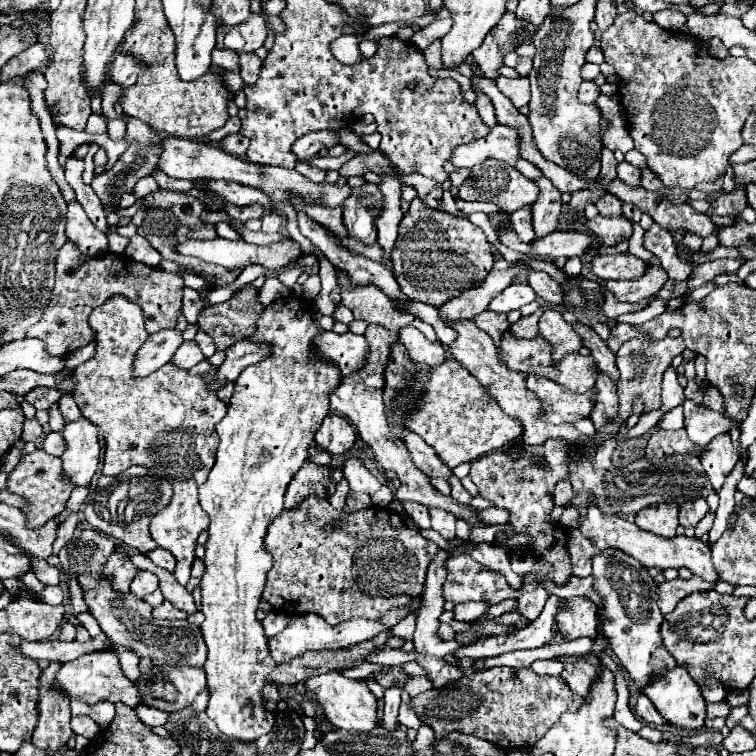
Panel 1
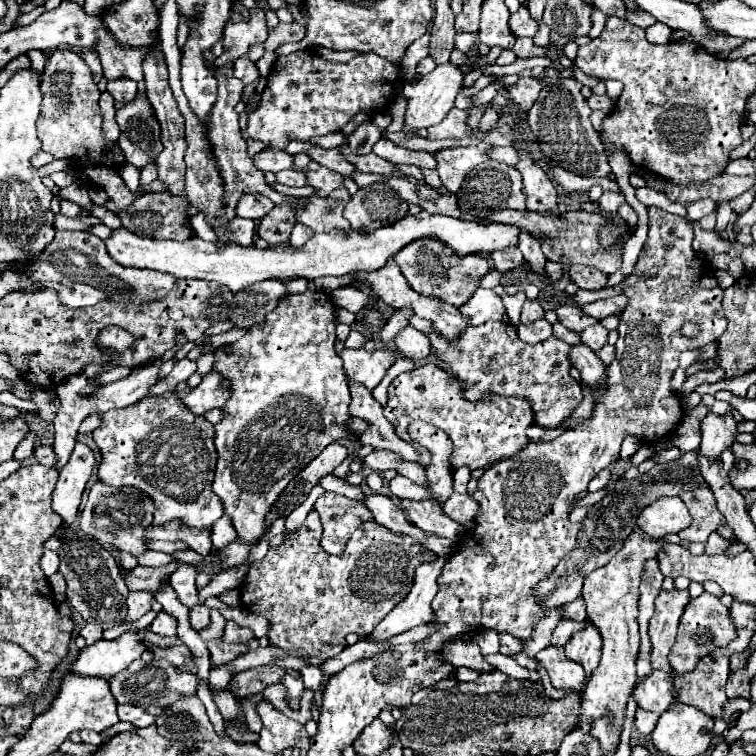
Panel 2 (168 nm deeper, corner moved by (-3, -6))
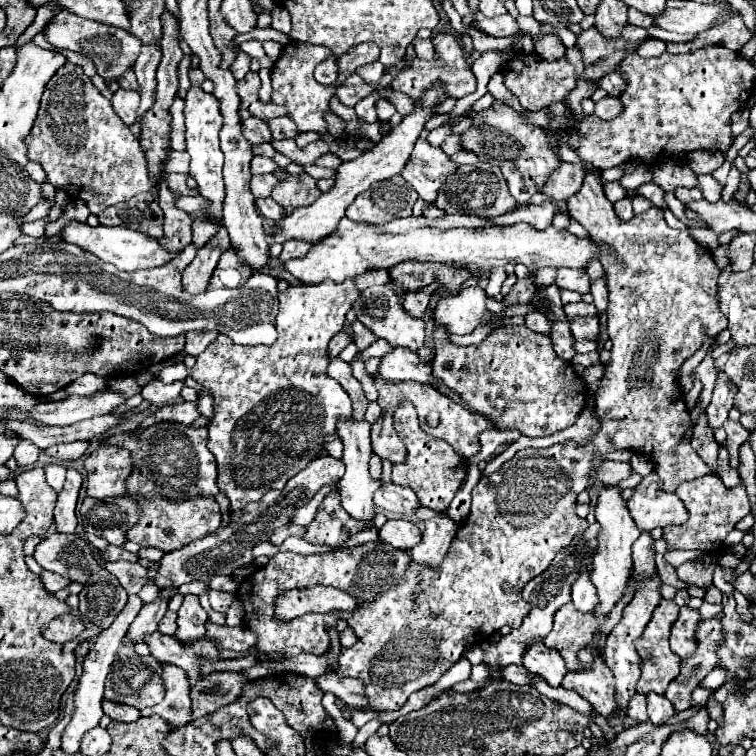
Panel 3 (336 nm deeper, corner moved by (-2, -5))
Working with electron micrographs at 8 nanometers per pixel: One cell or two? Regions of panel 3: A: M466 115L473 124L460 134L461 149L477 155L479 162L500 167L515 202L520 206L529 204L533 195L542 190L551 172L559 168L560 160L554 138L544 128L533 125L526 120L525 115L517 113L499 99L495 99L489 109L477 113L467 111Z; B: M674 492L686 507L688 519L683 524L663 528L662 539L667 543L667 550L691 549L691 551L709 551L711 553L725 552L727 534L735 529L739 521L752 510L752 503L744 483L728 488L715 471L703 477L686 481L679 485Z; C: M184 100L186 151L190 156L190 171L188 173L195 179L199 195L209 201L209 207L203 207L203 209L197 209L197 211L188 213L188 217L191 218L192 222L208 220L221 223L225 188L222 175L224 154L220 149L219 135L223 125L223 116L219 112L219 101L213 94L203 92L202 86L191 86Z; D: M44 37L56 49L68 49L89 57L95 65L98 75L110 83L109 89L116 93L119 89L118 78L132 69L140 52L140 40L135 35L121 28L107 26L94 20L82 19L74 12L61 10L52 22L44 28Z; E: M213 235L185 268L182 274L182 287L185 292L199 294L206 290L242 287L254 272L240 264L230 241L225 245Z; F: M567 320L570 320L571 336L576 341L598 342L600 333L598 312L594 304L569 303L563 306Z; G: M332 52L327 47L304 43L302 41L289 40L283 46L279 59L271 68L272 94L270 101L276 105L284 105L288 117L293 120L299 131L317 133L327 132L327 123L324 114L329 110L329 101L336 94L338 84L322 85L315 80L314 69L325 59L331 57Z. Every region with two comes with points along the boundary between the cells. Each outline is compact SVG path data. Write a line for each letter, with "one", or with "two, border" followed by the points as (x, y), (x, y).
A: one
B: one
C: one
D: one
E: two, border (231, 248), (228, 248), (219, 257), (208, 281), (208, 289)
F: two, border (597, 315), (581, 316), (570, 320)
G: one

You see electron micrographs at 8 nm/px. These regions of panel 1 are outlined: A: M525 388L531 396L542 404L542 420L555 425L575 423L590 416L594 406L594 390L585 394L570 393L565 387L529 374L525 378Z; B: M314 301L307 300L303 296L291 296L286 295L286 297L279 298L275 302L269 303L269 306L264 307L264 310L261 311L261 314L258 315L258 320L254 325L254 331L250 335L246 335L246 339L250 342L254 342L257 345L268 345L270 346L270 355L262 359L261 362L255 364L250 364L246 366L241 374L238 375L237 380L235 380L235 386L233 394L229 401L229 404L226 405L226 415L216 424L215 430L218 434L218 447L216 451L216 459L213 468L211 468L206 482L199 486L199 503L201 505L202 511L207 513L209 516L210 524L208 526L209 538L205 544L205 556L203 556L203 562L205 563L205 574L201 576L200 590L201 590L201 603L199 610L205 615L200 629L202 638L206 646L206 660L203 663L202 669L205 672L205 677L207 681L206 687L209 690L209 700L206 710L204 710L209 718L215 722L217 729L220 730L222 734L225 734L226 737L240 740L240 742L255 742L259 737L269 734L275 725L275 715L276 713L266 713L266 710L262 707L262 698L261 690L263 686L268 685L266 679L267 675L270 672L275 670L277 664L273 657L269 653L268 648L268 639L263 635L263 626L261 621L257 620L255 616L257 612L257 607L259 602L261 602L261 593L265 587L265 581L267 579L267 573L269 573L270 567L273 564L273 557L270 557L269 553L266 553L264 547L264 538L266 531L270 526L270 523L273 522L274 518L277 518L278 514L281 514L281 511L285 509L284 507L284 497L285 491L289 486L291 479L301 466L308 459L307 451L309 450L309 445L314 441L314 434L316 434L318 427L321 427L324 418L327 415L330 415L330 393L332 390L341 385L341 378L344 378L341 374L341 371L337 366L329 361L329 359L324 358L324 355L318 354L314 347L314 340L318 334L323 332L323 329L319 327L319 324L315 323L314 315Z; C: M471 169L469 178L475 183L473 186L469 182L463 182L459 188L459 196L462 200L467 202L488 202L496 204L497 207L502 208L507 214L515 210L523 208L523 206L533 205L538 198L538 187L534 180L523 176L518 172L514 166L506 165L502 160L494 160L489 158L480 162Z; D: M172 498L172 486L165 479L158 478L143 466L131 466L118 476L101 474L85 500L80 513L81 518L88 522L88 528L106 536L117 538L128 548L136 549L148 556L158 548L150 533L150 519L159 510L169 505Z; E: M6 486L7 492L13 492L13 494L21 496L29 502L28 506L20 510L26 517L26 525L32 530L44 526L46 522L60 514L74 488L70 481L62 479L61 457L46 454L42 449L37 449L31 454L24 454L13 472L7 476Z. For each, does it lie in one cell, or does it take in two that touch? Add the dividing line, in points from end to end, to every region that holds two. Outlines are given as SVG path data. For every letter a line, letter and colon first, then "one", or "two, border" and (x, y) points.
A: one
B: one
C: one
D: one
E: one

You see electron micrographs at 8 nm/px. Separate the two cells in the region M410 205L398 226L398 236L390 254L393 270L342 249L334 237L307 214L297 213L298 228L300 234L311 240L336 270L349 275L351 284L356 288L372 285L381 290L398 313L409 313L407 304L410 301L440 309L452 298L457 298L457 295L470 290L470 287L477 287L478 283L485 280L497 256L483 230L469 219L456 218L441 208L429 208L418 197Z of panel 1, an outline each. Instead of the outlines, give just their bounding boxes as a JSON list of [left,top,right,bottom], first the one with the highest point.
[[390,197,497,309],[297,213,410,313]]

